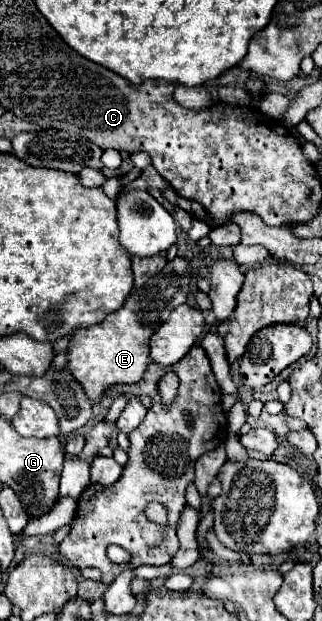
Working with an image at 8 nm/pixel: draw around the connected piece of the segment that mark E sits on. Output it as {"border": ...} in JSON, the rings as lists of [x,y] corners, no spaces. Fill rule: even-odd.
{"border":[[[177,257],[169,261],[159,275],[149,279],[145,287],[131,293],[127,301],[119,307],[119,311],[113,311],[109,317],[105,317],[103,323],[73,331],[71,353],[67,355],[65,369],[73,375],[73,379],[77,379],[77,383],[93,405],[101,403],[109,387],[137,383],[143,377],[147,365],[151,363],[149,339],[153,331],[169,317],[169,313],[177,305],[187,301],[189,283],[189,261]]]}

